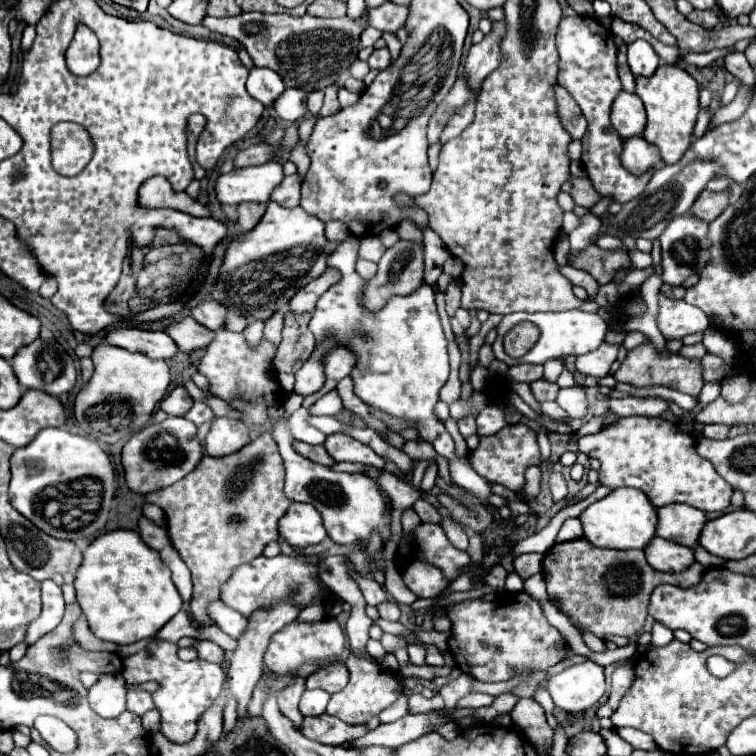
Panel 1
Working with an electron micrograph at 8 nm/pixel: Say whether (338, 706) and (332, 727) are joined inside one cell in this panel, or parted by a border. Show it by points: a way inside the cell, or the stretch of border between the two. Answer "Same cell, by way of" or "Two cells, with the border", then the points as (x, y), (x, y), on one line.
Two cells, with the border (326, 713), (331, 714), (336, 718), (340, 718), (340, 720), (343, 720), (348, 724), (366, 723)

